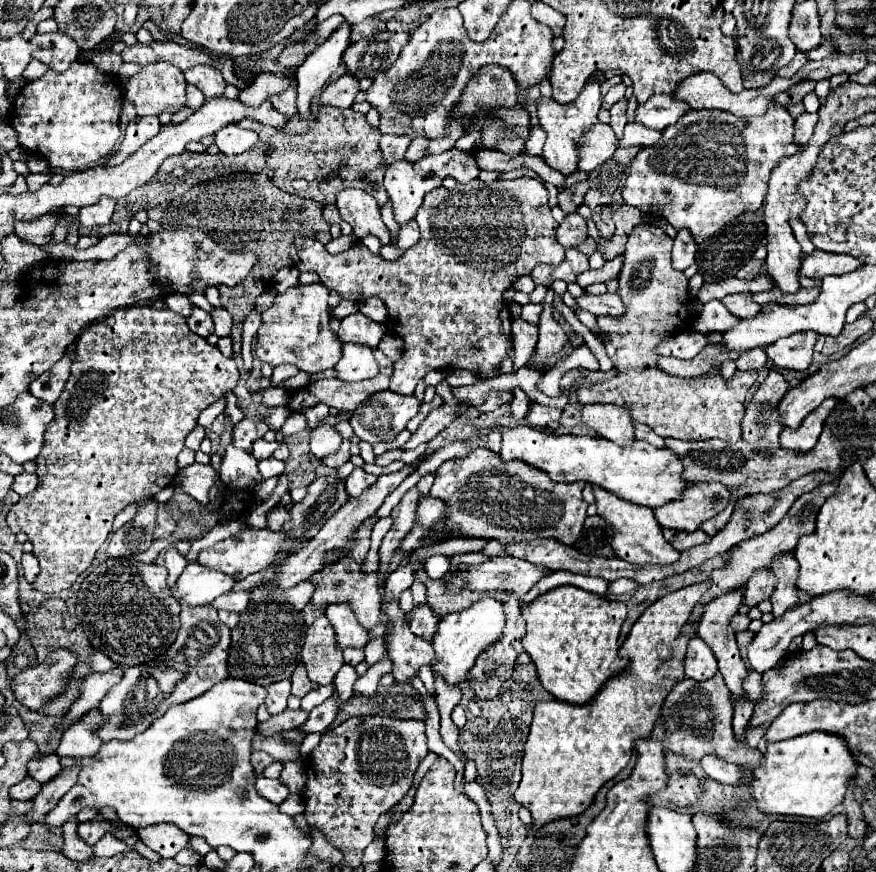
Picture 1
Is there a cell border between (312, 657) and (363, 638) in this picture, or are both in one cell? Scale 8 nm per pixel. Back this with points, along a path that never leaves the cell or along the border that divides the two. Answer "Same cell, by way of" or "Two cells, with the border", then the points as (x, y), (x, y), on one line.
Two cells, with the border (326, 615), (328, 621), (331, 623), (331, 626), (333, 626), (333, 628), (335, 629), (338, 645), (342, 649)

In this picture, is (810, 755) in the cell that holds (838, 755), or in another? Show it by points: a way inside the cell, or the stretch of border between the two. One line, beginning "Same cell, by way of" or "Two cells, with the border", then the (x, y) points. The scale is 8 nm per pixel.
Same cell, by way of (833, 756)

